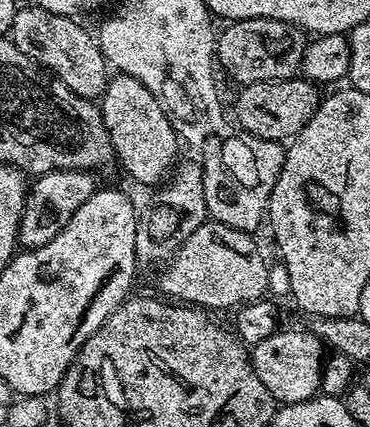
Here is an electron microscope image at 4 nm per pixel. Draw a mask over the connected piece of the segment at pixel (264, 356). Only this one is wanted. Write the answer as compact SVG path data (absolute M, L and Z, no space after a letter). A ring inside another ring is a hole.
M285 329L270 335L252 346L251 360L255 375L263 382L263 387L281 405L294 405L311 401L318 396L321 388L322 366L327 358L327 346L315 334L301 329Z

